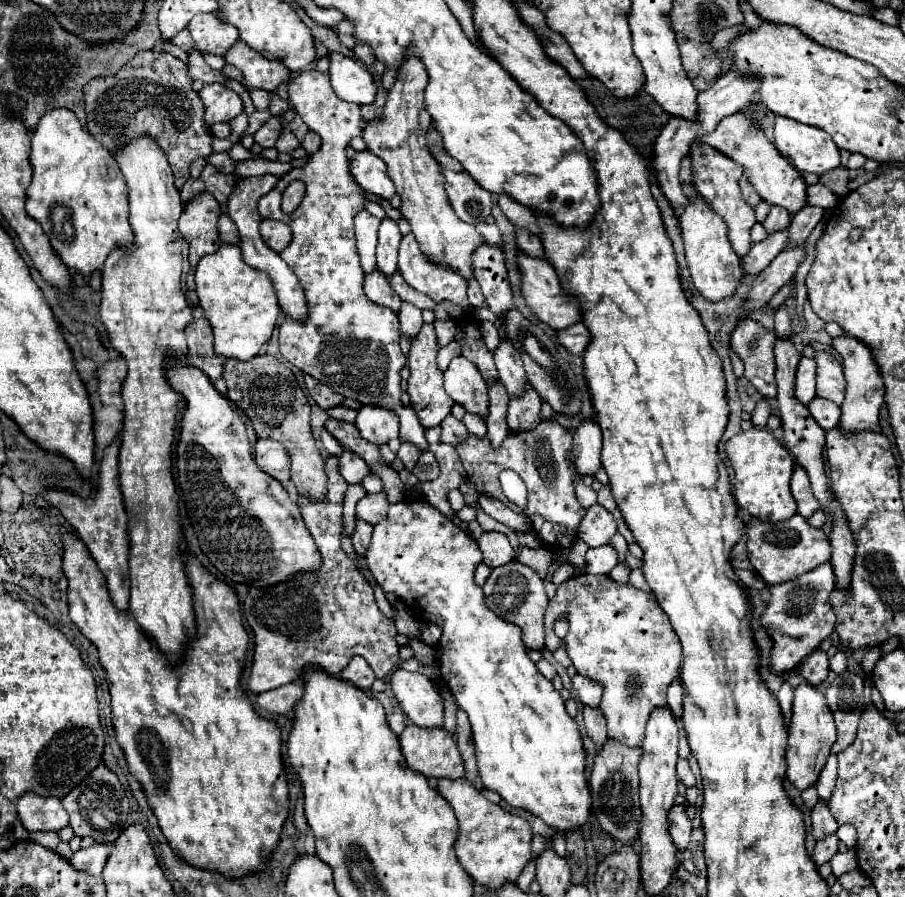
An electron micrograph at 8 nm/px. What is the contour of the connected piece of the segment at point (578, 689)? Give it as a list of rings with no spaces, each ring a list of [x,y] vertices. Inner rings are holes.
[[[576,674],[572,678],[572,696],[586,706],[598,706],[602,698],[602,686],[598,686],[592,680],[586,680],[584,676]]]

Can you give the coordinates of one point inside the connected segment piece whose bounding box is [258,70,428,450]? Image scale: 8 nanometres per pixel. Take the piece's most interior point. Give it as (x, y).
(349, 343)

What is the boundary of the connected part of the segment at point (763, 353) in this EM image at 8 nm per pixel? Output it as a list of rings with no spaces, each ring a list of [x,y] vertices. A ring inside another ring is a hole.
[[[752,318],[738,320],[730,338],[732,350],[744,362],[744,377],[764,398],[777,395],[773,352],[776,339],[774,332]]]

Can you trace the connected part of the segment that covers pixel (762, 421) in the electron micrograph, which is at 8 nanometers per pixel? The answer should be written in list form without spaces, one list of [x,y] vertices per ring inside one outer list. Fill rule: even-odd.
[[[762,398],[762,400],[756,404],[754,412],[752,412],[752,422],[754,422],[756,426],[766,426],[768,416],[770,416],[770,404],[768,404],[768,400]]]

